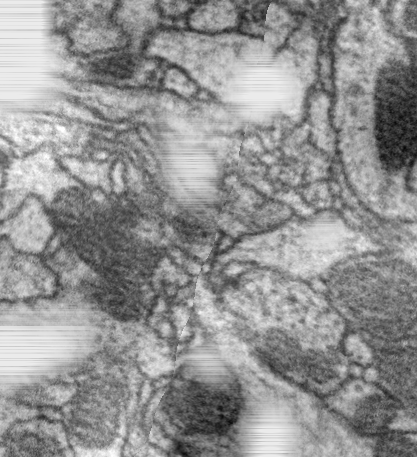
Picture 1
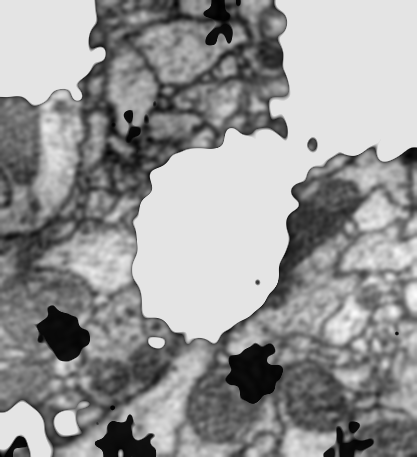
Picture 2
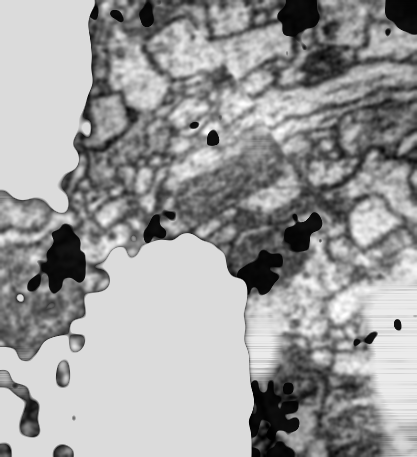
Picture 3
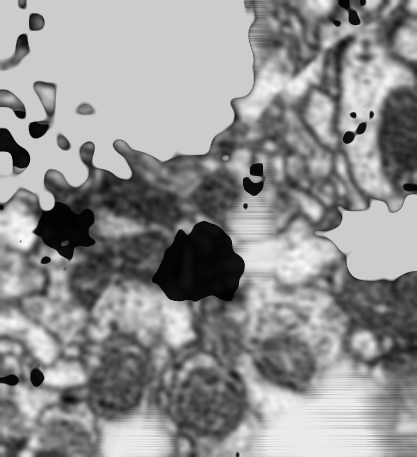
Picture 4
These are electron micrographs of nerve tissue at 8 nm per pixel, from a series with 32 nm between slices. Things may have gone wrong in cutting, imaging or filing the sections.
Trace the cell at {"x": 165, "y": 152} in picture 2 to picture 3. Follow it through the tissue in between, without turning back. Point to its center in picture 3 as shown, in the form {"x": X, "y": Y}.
{"x": 176, "y": 147}

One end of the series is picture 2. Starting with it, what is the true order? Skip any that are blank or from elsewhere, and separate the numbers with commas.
2, 1, 4, 3

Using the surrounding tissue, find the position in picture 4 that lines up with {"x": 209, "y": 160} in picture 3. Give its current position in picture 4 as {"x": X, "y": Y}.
{"x": 177, "y": 180}

